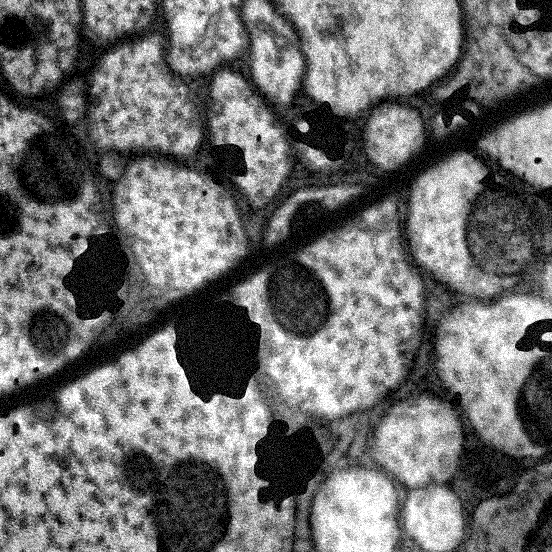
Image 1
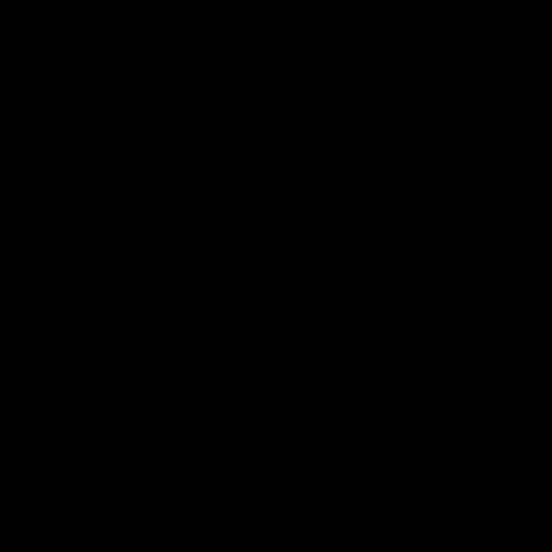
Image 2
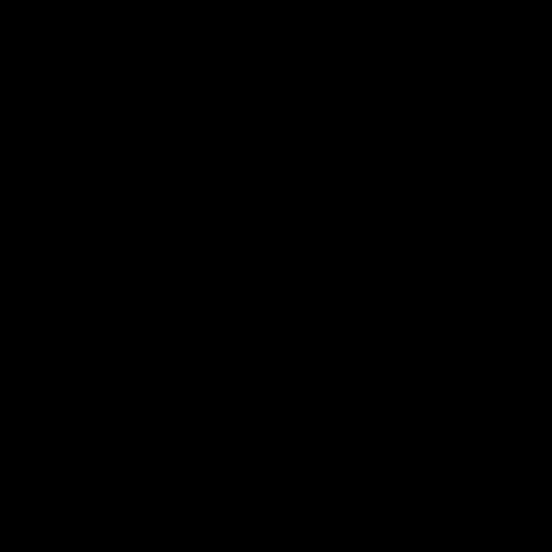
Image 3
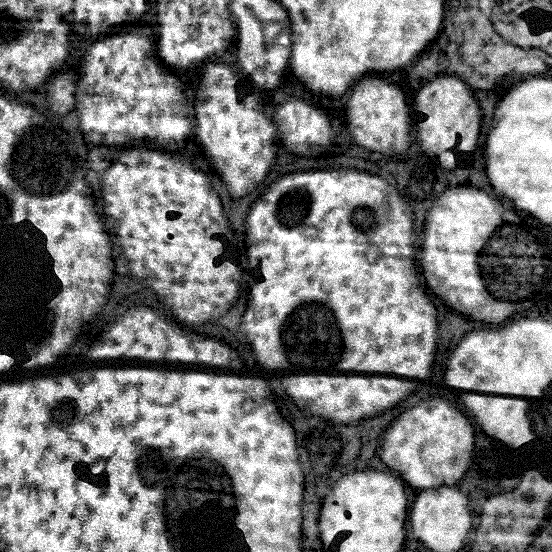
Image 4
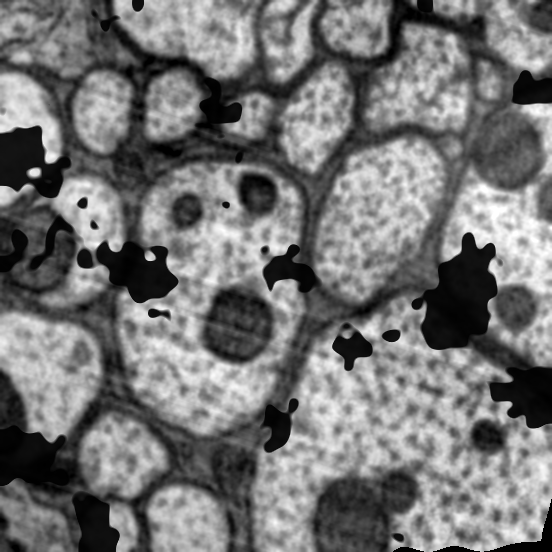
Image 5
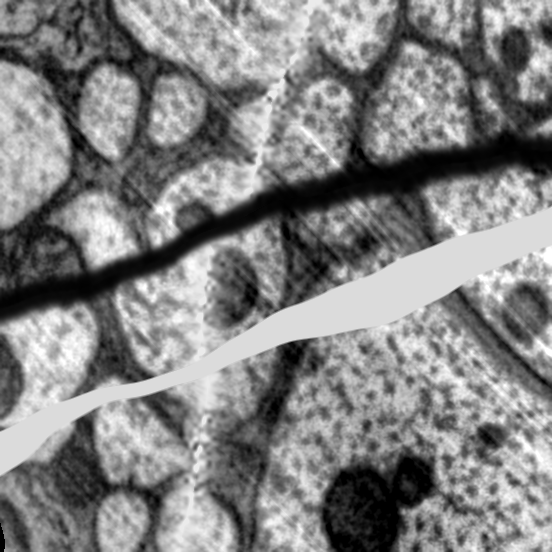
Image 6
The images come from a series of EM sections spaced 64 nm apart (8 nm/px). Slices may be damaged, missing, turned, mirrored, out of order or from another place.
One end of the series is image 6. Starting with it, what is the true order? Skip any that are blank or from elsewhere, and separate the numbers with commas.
6, 1, 4, 5

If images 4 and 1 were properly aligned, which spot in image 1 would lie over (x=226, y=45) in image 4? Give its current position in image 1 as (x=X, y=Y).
(x=237, y=58)

